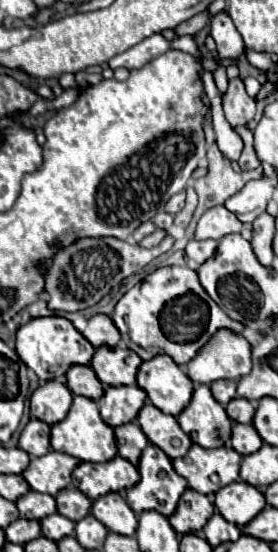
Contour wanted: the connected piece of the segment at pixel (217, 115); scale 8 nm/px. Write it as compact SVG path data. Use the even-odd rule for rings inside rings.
M205 71L205 75L203 75L203 83L205 83L205 93L209 97L209 103L211 103L211 119L213 119L213 129L217 133L219 151L223 153L223 157L227 161L239 161L239 155L241 155L241 149L243 149L243 141L241 141L237 131L229 125L229 121L223 115L221 93L215 87L213 75L209 71Z

